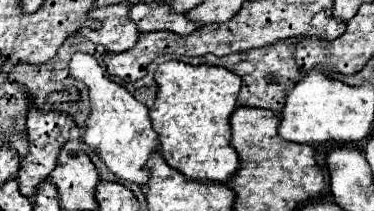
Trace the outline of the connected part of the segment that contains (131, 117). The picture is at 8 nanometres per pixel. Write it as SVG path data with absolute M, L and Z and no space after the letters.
M77 52L71 58L71 76L85 82L89 88L89 98L91 98L91 116L87 120L87 130L85 130L85 144L93 148L107 168L121 178L123 182L133 182L139 186L145 186L151 178L151 170L147 166L147 160L151 154L159 148L159 136L151 126L149 120L149 108L135 100L129 90L117 82L111 82L105 76L105 70L99 66L99 62L83 52Z

